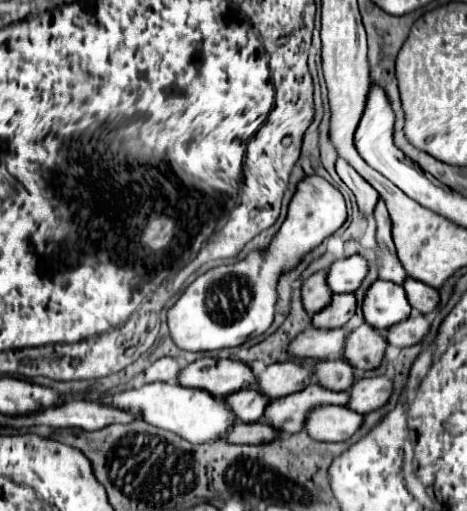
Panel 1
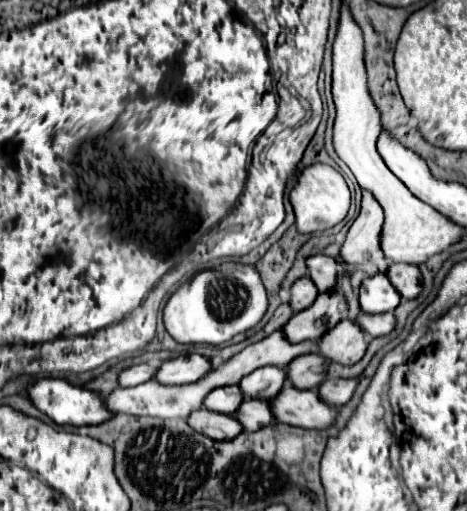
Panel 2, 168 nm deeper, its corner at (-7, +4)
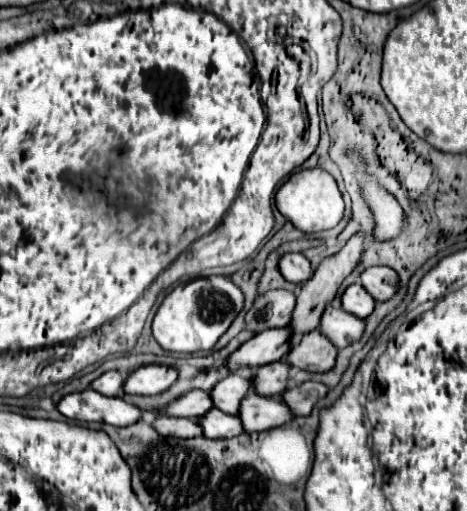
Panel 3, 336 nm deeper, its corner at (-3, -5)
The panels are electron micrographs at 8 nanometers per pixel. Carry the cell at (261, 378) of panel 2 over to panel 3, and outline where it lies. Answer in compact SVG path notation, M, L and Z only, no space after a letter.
M228 373L224 379L220 379L212 389L212 403L216 409L228 415L236 415L240 409L240 399L246 395L246 391L252 387L252 383L238 373Z

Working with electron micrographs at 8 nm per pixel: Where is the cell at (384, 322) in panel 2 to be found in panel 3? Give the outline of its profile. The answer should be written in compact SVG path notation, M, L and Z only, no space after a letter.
M326 305L318 329L338 349L342 349L360 339L362 331L364 331L364 321L360 321L354 315L348 315L344 309L334 309L332 305Z

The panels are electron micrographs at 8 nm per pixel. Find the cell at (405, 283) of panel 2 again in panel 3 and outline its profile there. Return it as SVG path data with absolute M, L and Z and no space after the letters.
M368 267L360 275L360 283L376 301L386 301L398 287L398 275L390 267Z

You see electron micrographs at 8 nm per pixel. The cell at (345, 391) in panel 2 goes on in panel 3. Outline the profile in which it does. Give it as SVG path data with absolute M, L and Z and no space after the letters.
M304 381L298 387L286 389L282 393L284 405L292 411L292 415L310 415L312 407L328 393L328 387L316 381Z

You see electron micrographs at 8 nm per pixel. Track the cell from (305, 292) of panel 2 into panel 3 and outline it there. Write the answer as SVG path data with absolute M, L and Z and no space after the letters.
M284 289L266 291L256 297L254 305L244 311L244 323L248 331L260 333L266 329L286 327L292 307L296 305L296 295Z

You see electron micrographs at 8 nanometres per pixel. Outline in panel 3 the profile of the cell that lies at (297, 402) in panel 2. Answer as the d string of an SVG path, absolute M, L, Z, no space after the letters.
M250 391L240 401L238 419L242 421L242 429L246 433L254 433L254 431L266 431L288 423L292 419L292 413L288 411L288 407L284 407L280 399L260 397L258 393Z

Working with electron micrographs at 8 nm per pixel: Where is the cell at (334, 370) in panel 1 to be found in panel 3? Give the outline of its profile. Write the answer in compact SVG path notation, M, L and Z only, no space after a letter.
M284 361L268 363L262 367L256 367L252 375L252 387L258 395L264 397L278 397L280 393L286 391L286 381L288 381L288 365Z

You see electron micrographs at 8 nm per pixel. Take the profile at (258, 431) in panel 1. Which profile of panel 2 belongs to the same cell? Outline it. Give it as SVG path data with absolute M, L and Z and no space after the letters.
M200 408L196 414L192 414L192 418L188 418L188 424L196 432L200 432L212 440L232 440L244 432L242 424L234 416L212 412L206 408Z

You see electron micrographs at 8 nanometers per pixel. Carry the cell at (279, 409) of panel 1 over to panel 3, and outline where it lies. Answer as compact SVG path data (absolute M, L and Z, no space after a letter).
M210 409L202 417L198 417L198 425L202 427L202 435L208 439L230 439L242 433L240 419L236 419L236 415L224 415L216 409Z

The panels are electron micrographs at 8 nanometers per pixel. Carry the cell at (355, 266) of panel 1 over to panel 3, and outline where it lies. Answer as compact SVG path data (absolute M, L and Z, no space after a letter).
M286 253L278 261L280 275L290 283L304 283L308 275L312 275L310 261L302 253Z

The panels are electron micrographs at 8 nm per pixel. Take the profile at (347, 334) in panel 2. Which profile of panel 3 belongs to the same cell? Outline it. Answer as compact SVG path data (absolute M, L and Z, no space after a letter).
M318 329L306 333L298 343L292 343L292 351L286 353L286 363L290 367L306 369L312 373L324 373L330 371L336 363L338 349L320 335Z

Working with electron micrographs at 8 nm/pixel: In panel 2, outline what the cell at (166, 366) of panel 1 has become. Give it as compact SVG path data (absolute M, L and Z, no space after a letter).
M138 364L132 366L128 370L124 370L120 374L120 386L138 386L144 384L148 380L152 380L158 372L158 366L150 366L150 364Z

